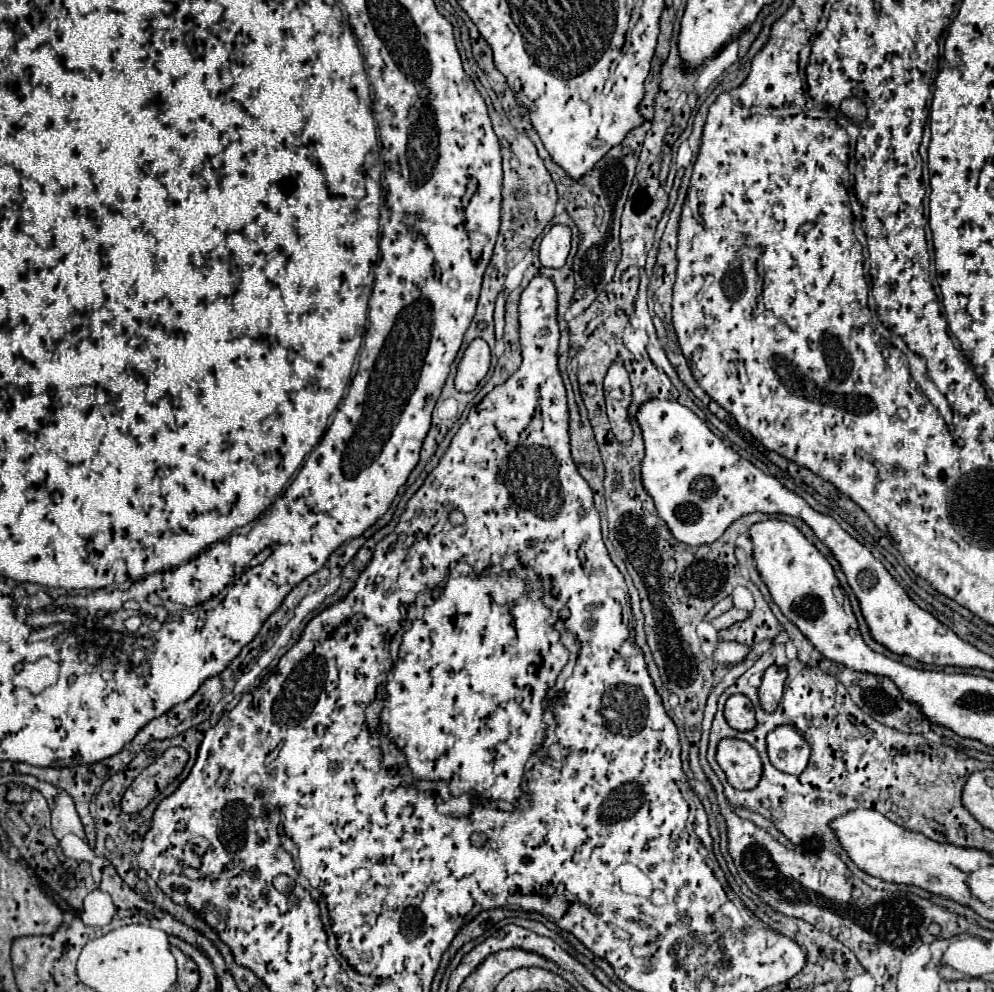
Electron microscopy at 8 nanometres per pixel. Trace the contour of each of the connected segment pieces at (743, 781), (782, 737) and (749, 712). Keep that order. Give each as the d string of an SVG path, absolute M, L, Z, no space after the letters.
M726 738L718 744L716 760L736 790L754 790L762 778L762 760L744 740Z
M778 726L774 728L768 738L768 756L770 762L788 774L802 774L808 766L810 758L810 744L796 732L792 726Z
M734 694L728 698L726 708L724 708L726 722L740 732L748 732L756 726L756 716L754 716L754 706L748 696L744 694Z

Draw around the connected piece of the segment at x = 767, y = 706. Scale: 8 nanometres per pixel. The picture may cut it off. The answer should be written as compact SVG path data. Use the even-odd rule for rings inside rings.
M770 666L764 676L762 676L762 686L758 688L760 704L766 712L774 712L780 704L782 698L782 688L786 680L786 668L780 666Z

